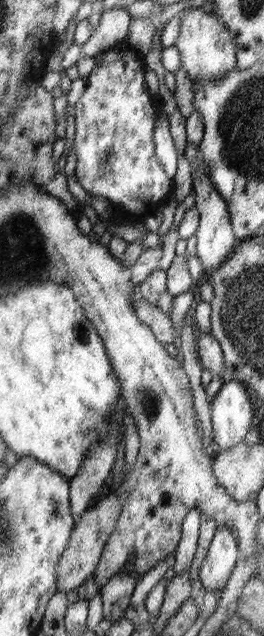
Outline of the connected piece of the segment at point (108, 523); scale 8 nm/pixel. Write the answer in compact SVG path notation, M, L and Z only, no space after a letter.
M115 492L104 495L102 499L98 500L98 503L90 506L86 514L82 515L82 519L78 519L77 526L73 528L72 538L58 564L57 584L61 592L67 594L70 590L77 590L80 585L92 577L104 550L104 545L118 523L120 513L122 513L122 500Z

